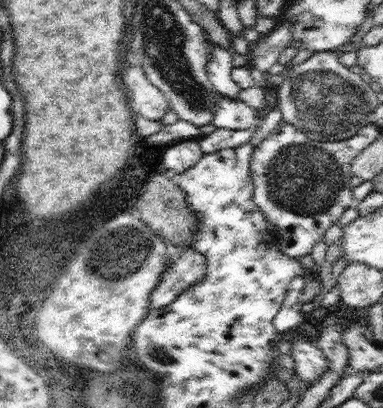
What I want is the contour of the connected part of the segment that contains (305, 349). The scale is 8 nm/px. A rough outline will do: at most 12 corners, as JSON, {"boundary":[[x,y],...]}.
{"boundary":[[300,333],[292,335],[290,357],[304,385],[328,369],[324,353]]}

